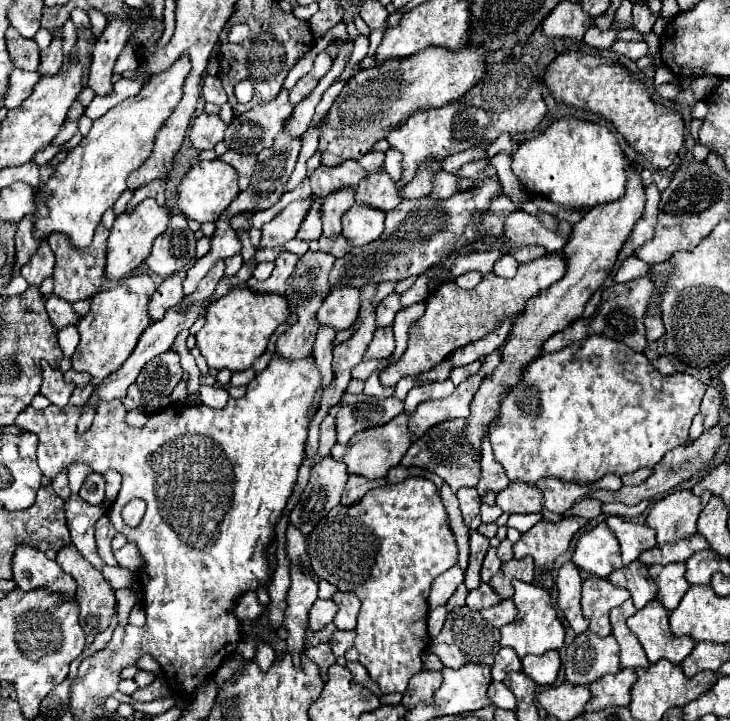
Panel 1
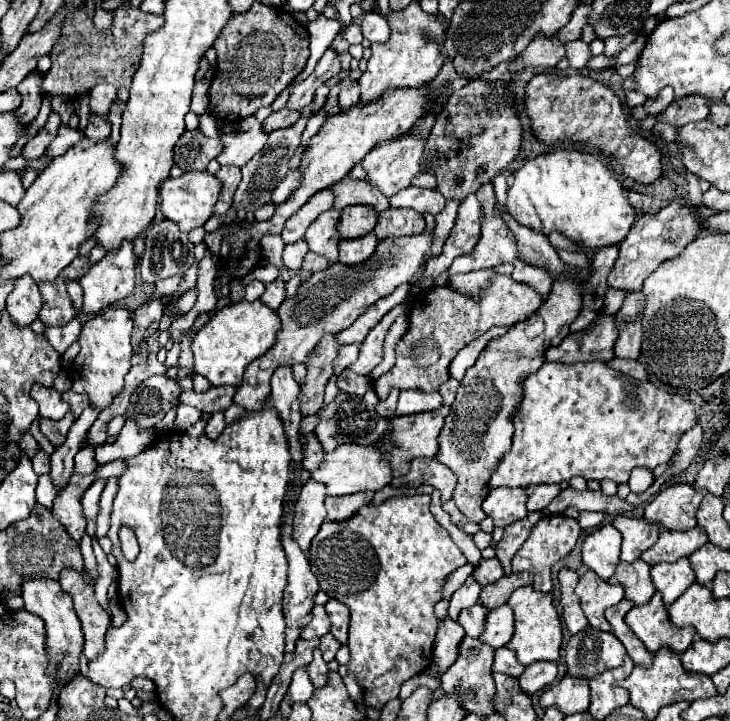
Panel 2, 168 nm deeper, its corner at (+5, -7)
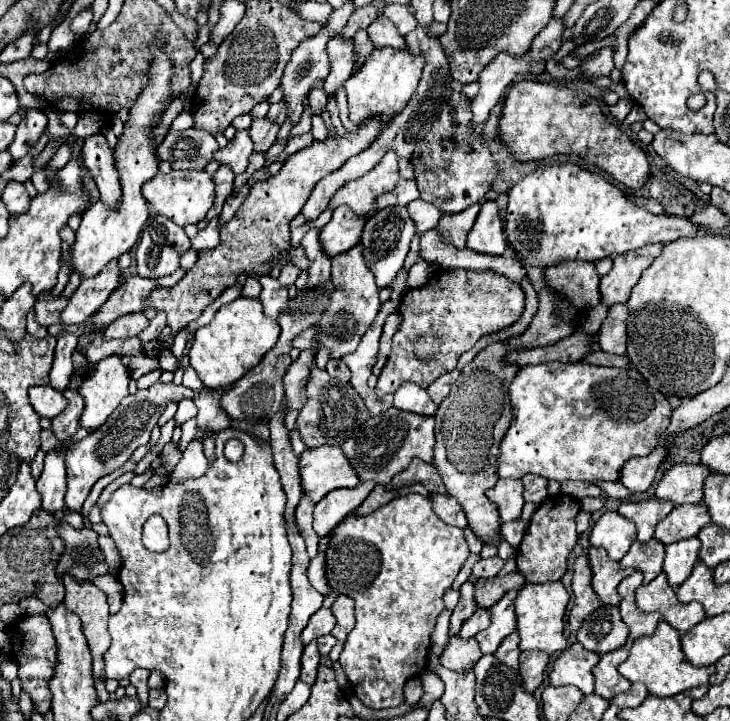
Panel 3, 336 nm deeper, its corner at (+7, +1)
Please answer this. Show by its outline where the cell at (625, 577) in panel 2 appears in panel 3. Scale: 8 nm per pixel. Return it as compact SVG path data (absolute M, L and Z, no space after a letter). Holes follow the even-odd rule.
M654 538L650 542L632 542L626 556L620 560L624 568L634 568L644 574L642 584L652 582L662 572L664 562L664 544L656 542Z

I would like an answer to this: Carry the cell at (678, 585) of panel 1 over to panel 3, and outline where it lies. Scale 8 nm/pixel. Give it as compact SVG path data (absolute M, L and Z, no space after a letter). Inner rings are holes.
M698 538L680 540L676 544L666 546L664 574L672 588L678 588L690 576L694 564L698 562L698 548L700 548Z

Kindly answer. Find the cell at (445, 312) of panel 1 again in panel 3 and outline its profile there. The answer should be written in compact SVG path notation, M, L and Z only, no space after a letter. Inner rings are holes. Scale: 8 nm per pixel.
M438 270L430 276L430 280L414 290L408 290L398 308L402 316L402 324L392 340L392 352L386 360L382 374L378 376L376 396L384 396L388 392L396 392L404 382L416 382L422 388L428 388L438 376L456 368L458 356L470 350L480 336L498 332L510 324L514 324L524 312L524 292L522 288L496 274L496 272L476 272L476 270Z

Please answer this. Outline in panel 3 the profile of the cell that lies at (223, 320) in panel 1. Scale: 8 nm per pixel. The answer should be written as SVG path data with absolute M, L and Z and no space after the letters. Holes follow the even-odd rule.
M240 296L234 302L222 306L210 324L196 330L194 344L188 352L190 366L198 372L200 380L208 388L226 388L240 380L262 356L276 344L280 326L274 318L264 314L262 304L256 298Z

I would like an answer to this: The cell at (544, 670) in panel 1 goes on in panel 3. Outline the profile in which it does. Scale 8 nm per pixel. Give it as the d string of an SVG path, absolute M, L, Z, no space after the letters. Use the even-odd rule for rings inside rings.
M522 652L520 654L520 676L524 682L524 690L534 692L542 680L544 680L544 670L548 666L550 656L544 652Z

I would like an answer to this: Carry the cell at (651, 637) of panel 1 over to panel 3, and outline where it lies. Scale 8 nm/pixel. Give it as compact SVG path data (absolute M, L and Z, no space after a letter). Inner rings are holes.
M664 574L654 578L648 586L640 586L636 590L636 606L646 614L660 612L662 620L678 632L688 632L698 622L702 622L702 618L706 618L704 608L700 604L682 604L676 598Z

